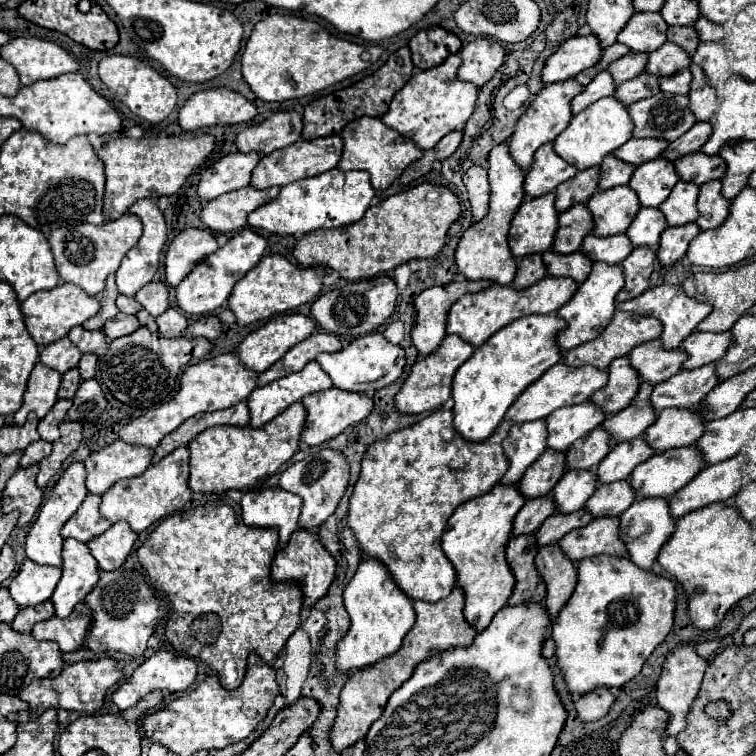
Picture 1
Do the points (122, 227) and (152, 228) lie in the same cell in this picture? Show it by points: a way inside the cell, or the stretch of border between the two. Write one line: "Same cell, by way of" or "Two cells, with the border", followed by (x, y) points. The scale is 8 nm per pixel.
Two cells, with the border (116, 273), (125, 254), (133, 246), (137, 245), (137, 242), (139, 242), (143, 235), (141, 219), (138, 216), (132, 215), (129, 211)

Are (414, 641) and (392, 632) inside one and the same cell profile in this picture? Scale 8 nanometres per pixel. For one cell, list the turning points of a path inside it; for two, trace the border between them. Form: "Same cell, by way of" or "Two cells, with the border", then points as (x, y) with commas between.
Two cells, with the border (395, 655), (395, 652), (398, 652), (399, 648), (401, 648), (403, 640), (407, 635), (407, 632), (411, 631), (411, 628), (415, 625), (416, 621)

